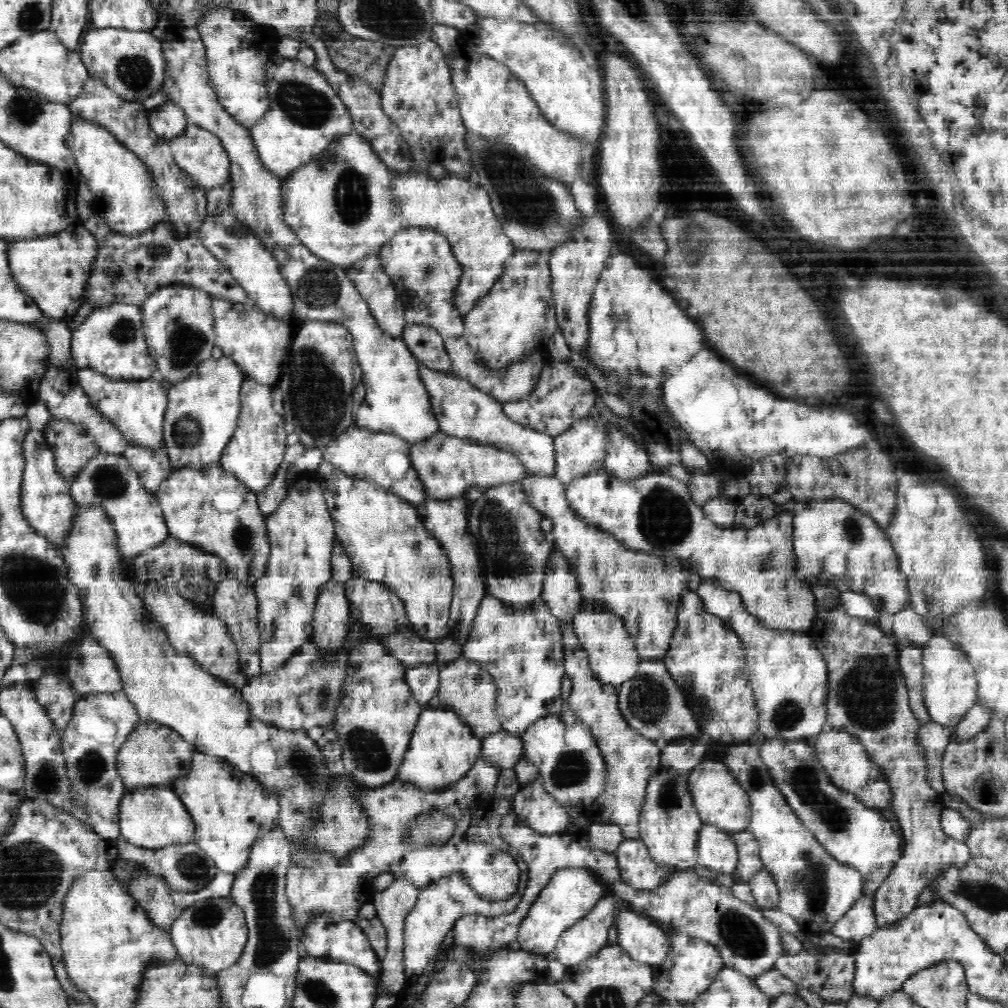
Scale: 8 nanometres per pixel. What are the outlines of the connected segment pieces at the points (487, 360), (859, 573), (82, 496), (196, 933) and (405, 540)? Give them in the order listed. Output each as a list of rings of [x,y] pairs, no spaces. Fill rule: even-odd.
[[[520,251],[516,252],[515,256],[510,258],[506,270],[504,270],[504,276],[490,289],[488,294],[484,295],[470,310],[463,315],[463,334],[461,345],[465,345],[468,350],[468,355],[473,357],[473,362],[479,366],[483,366],[489,374],[492,372],[498,372],[498,370],[508,370],[512,364],[522,364],[524,360],[528,360],[535,355],[542,346],[547,346],[548,340],[552,339],[552,335],[558,328],[556,311],[553,308],[553,296],[551,291],[552,286],[552,271],[550,270],[550,263],[548,262],[549,256],[546,253],[536,253],[533,251]]]
[[[750,494],[737,502],[734,527],[754,528],[782,513],[790,514],[793,520],[794,549],[796,549],[796,555],[800,558],[800,572],[802,574],[804,572],[810,574],[810,570],[812,572],[824,571],[824,562],[828,560],[828,556],[832,552],[844,552],[842,555],[843,574],[836,579],[836,585],[840,591],[850,588],[852,591],[864,593],[872,598],[878,612],[890,612],[890,614],[898,612],[908,602],[907,580],[900,573],[896,551],[886,537],[886,533],[881,532],[871,518],[864,516],[855,506],[846,501],[840,499],[810,499],[808,501],[793,499],[784,504],[776,504],[770,497]]]
[[[108,454],[99,457],[76,478],[71,489],[74,503],[101,504],[110,511],[120,541],[120,553],[129,562],[146,550],[162,544],[170,536],[162,506],[155,494],[144,490],[138,473],[130,467],[123,456]]]
[[[214,897],[181,910],[181,916],[176,920],[172,928],[172,945],[176,948],[179,960],[184,964],[194,964],[206,968],[206,975],[213,977],[222,969],[233,966],[242,956],[249,938],[247,919],[242,907],[232,901],[232,897]]]
[[[327,461],[319,465],[317,478],[326,498],[328,510],[334,519],[336,540],[352,564],[351,576],[381,582],[396,590],[404,601],[412,631],[416,636],[428,641],[446,636],[453,597],[450,566],[441,550],[441,544],[428,536],[426,529],[421,525],[417,517],[417,507],[406,503],[392,492],[378,488],[373,481],[344,473]]]

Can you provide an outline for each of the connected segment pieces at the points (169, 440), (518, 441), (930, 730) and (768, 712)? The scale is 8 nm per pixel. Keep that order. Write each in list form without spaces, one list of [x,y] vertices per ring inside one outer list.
[[[230,357],[207,358],[180,382],[167,389],[164,424],[165,449],[171,466],[205,468],[220,464],[228,444],[238,427],[241,388],[246,373]]]
[[[423,365],[420,366],[420,376],[426,383],[428,393],[431,394],[432,410],[440,431],[451,436],[466,438],[473,444],[492,445],[499,450],[511,453],[522,462],[527,476],[555,476],[557,470],[555,436],[539,428],[532,428],[532,421],[520,424],[508,418],[502,409],[502,401],[498,401],[494,395],[470,384],[466,378],[436,372]]]
[[[918,720],[913,732],[925,762],[925,781],[933,792],[945,792],[943,785],[943,756],[953,738],[953,729],[940,722]]]
[[[701,577],[697,593],[704,608],[720,620],[742,641],[746,657],[746,673],[753,688],[753,697],[759,712],[757,730],[766,738],[786,740],[808,740],[823,730],[827,723],[825,706],[827,705],[827,664],[823,654],[817,649],[816,641],[804,631],[768,627],[758,615],[746,609],[746,603],[740,593],[726,589],[720,579]]]

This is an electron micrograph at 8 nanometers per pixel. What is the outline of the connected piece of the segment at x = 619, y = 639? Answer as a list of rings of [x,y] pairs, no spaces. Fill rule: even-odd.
[[[582,608],[574,618],[574,630],[582,648],[588,653],[589,667],[599,681],[618,688],[621,683],[636,676],[642,658],[619,616],[606,611]]]

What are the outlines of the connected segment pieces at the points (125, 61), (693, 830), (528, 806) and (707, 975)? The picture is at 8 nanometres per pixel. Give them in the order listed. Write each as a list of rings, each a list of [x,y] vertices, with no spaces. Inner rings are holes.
[[[128,27],[91,28],[78,48],[90,76],[101,76],[108,87],[123,99],[140,101],[154,94],[168,78],[168,59],[164,55],[164,42],[149,30],[130,30]]]
[[[664,769],[650,778],[639,818],[639,838],[647,846],[652,862],[670,871],[693,871],[698,866],[698,840],[700,840],[700,830],[704,825],[688,792],[686,777],[675,776],[671,770]]]
[[[540,779],[522,785],[512,798],[514,810],[520,820],[536,832],[551,835],[568,832],[573,824],[565,807],[544,788]]]
[[[673,924],[661,926],[667,934],[670,946],[664,961],[652,966],[653,992],[664,995],[664,997],[680,999],[684,1003],[692,1003],[701,992],[704,992],[714,982],[720,970],[725,968],[724,961],[714,944],[696,936],[689,936],[684,925],[680,928],[676,928]]]

